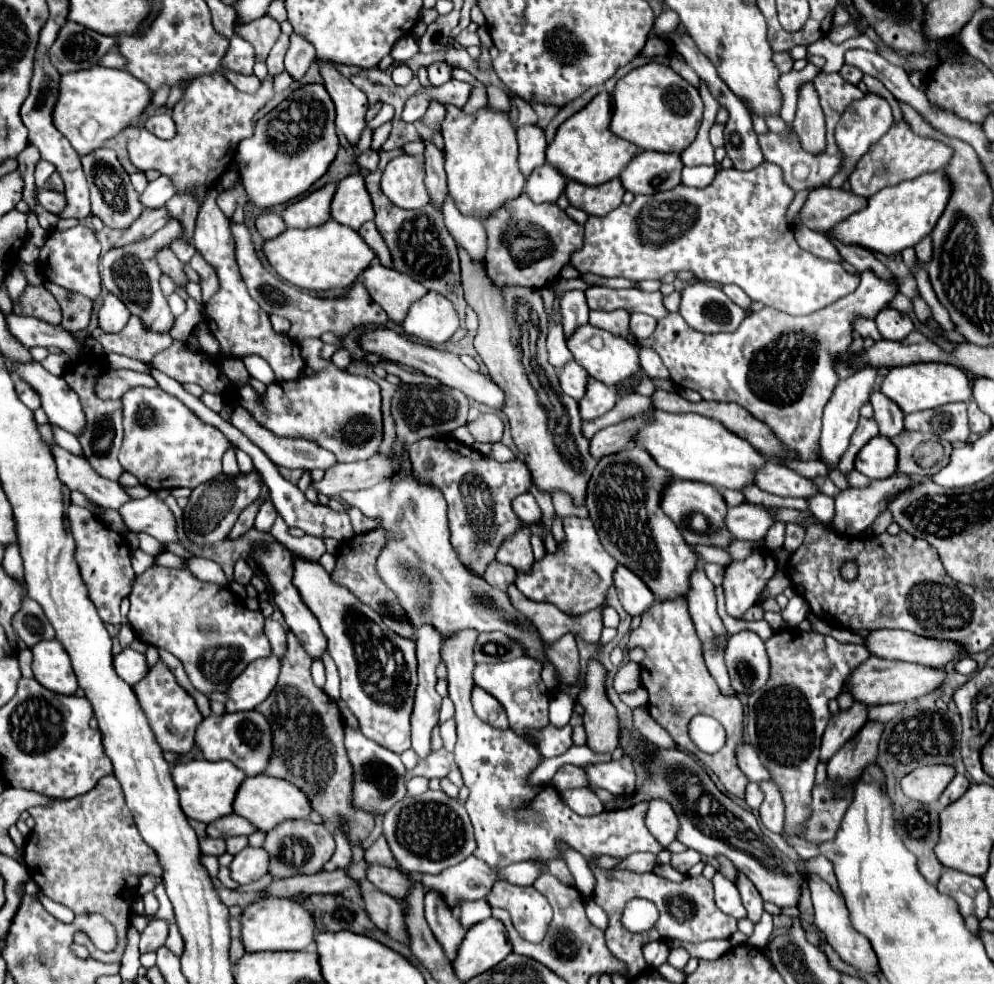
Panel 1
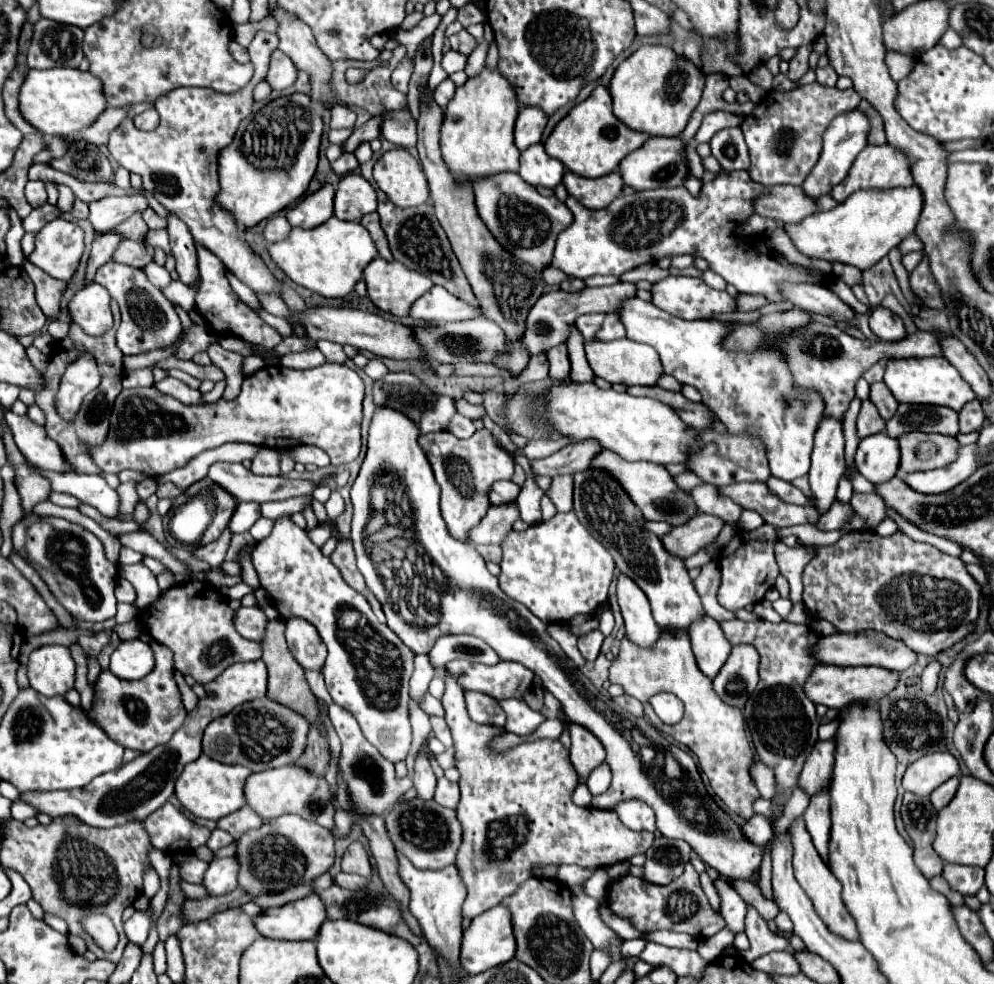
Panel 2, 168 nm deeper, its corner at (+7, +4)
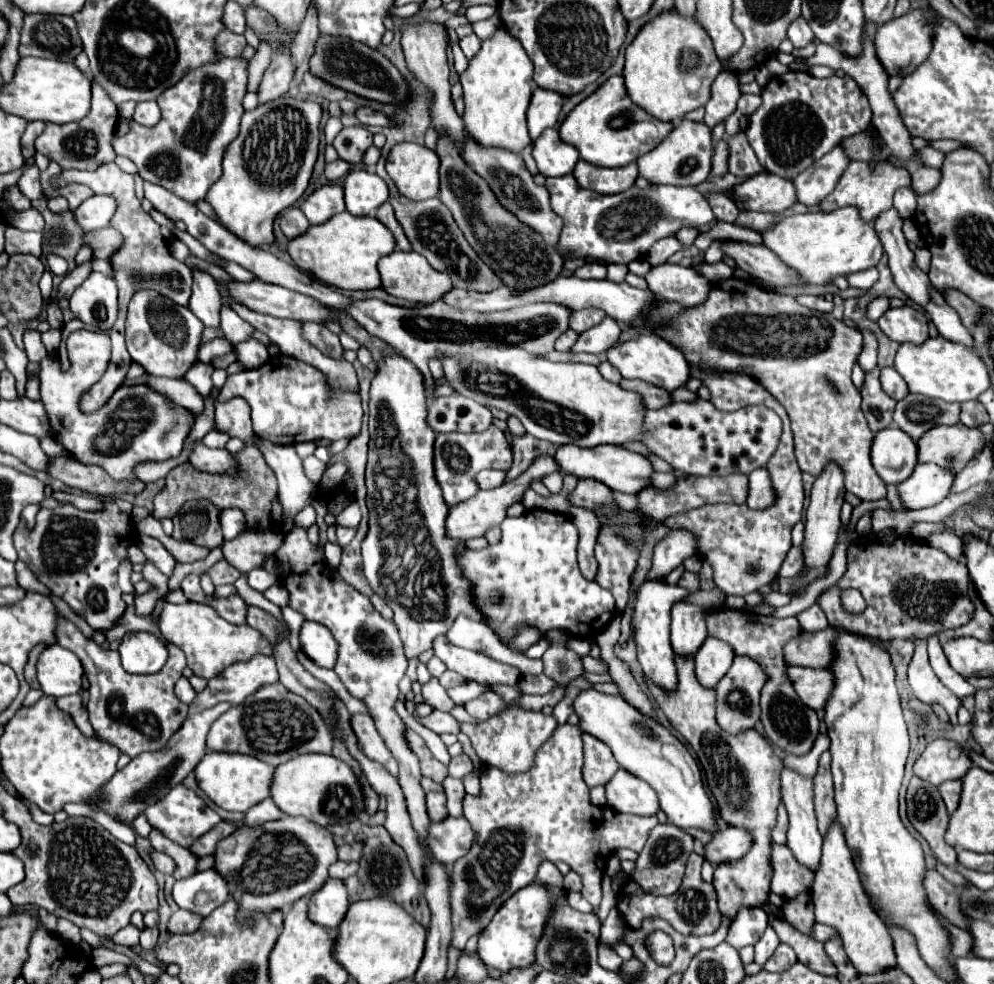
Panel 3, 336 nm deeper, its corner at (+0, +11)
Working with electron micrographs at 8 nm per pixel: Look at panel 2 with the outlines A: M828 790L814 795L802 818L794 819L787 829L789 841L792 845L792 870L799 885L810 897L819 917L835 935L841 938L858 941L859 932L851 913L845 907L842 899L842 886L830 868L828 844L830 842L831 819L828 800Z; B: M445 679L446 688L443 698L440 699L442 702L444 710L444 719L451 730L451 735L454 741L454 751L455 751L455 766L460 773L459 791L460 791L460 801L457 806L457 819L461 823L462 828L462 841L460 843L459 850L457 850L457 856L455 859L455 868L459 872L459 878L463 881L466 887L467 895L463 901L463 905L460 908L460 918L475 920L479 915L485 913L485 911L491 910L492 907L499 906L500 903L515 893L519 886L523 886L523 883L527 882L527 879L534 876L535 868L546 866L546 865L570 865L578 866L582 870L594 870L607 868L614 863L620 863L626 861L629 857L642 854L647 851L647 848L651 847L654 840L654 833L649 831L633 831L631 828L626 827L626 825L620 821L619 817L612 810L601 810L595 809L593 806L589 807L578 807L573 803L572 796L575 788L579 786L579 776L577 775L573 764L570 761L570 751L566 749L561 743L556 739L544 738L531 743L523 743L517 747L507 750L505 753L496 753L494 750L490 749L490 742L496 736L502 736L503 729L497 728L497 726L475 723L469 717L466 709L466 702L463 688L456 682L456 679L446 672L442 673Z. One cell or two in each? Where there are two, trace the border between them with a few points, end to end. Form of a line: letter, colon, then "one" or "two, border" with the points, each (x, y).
A: two, border (802, 818), (819, 857), (829, 866)
B: one

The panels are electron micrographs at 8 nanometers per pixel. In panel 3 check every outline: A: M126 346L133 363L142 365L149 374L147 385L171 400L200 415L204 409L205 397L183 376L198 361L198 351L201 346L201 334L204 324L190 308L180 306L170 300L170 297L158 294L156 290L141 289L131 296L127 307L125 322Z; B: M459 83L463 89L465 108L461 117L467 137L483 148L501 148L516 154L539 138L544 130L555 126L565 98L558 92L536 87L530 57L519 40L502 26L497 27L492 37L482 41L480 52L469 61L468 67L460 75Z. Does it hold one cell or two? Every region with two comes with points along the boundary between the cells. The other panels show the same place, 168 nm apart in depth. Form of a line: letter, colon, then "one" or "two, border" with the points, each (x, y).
A: two, border (149, 375), (166, 377), (182, 379)
B: two, border (535, 86), (526, 108), (526, 127), (532, 140)

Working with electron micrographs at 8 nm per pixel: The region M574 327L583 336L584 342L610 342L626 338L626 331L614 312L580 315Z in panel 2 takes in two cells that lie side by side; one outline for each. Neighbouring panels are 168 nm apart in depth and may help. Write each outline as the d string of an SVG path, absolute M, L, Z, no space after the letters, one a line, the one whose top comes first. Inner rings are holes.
M610 312L606 314L599 331L592 336L592 342L610 342L623 338L626 338L625 327L620 322L618 315Z
M591 313L586 315L580 315L578 319L574 321L574 327L579 331L579 334L583 336L584 342L592 342L592 336L595 332L599 331L600 325L605 320L606 313Z

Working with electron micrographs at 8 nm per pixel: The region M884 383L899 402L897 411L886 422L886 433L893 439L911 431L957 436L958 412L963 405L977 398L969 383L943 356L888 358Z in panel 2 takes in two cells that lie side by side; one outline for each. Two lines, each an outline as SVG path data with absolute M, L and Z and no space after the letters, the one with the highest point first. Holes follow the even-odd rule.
M943 356L888 358L884 383L899 404L938 405L959 412L963 405L977 398L969 383L964 381L956 367Z
M899 404L895 414L886 422L886 433L898 439L911 431L957 436L958 412L938 405Z

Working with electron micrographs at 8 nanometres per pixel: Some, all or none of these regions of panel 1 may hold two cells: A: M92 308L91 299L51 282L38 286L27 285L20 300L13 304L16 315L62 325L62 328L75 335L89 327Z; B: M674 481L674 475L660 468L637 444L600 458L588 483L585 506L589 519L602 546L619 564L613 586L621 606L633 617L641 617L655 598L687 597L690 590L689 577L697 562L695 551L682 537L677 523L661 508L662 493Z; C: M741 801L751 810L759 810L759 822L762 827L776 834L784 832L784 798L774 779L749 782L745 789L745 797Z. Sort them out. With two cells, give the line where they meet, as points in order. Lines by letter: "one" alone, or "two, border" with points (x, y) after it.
A: two, border (42, 284), (51, 292), (60, 308), (60, 323)
B: two, border (619, 564), (627, 566), (649, 588), (655, 597)
C: two, border (759, 782), (758, 786), (762, 793), (759, 809)

